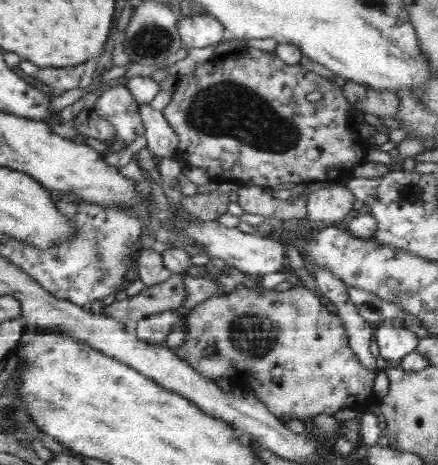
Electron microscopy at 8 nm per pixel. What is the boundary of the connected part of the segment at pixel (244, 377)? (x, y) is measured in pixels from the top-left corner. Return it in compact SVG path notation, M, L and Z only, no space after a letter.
M238 281L236 289L220 291L218 295L202 301L188 311L188 315L183 319L184 343L178 346L174 351L180 357L184 357L184 361L188 361L190 365L200 374L208 379L217 377L236 377L236 381L240 381L240 385L244 385L244 389L252 389L252 393L256 394L260 401L271 411L276 417L282 421L304 420L310 419L314 415L325 413L334 415L340 413L340 409L348 407L352 410L365 411L369 404L370 397L374 395L374 378L381 369L374 366L373 369L366 369L351 350L350 341L348 341L346 325L343 325L342 317L339 313L332 313L332 309L328 309L328 305L324 305L324 296L319 292L310 291L304 286L294 286L288 291L276 292L274 290L261 288L260 285L253 285L247 282L241 285Z

